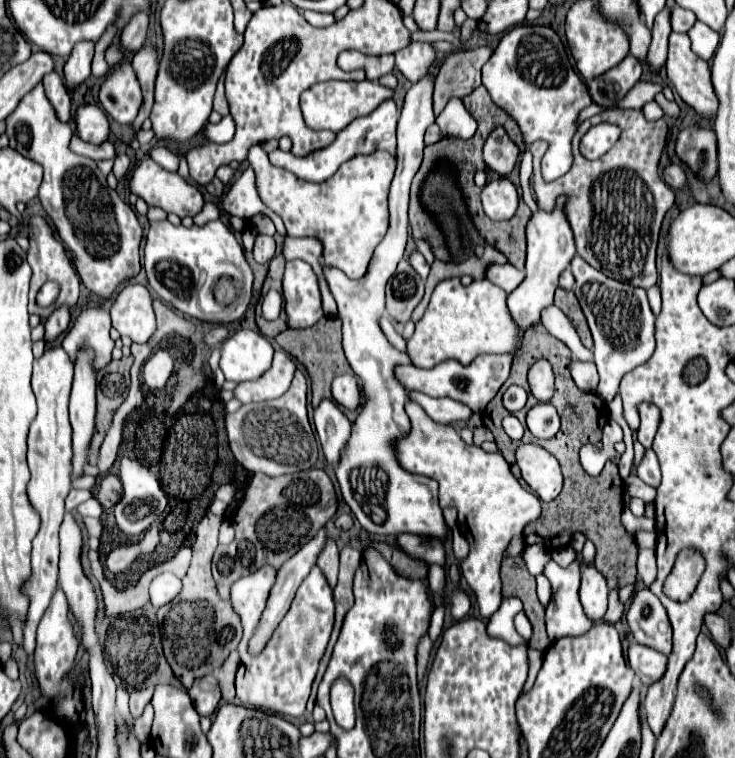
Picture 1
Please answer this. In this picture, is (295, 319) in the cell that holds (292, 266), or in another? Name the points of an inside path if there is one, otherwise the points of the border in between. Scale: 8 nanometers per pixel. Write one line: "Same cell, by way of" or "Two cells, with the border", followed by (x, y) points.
Same cell, by way of (292, 293)

